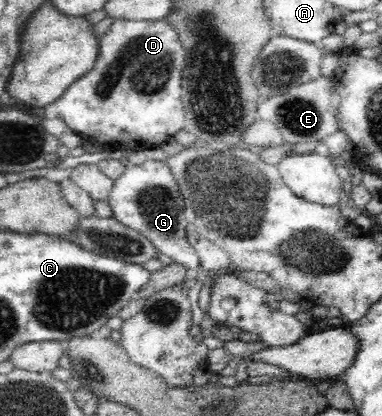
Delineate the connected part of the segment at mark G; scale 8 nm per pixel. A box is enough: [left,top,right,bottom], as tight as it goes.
[108,159,200,269]

